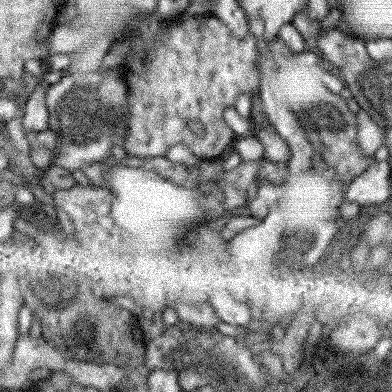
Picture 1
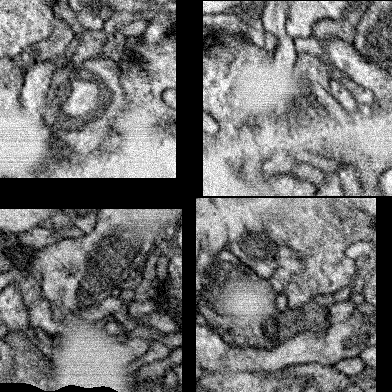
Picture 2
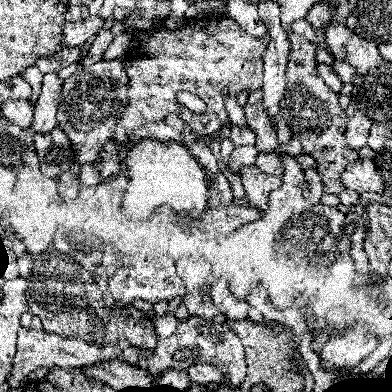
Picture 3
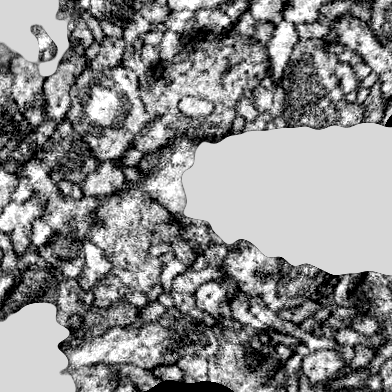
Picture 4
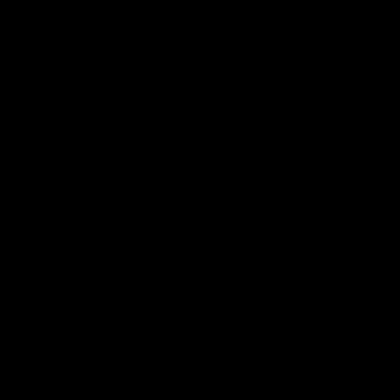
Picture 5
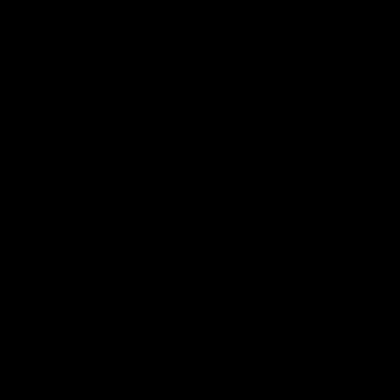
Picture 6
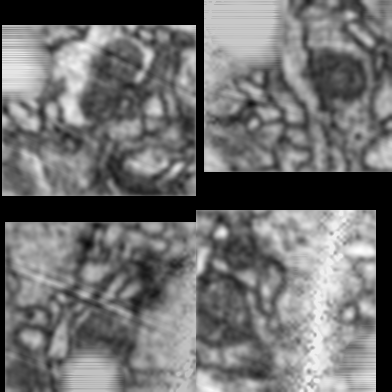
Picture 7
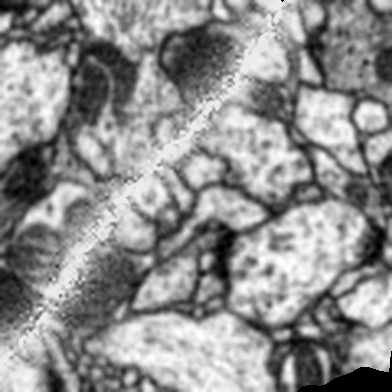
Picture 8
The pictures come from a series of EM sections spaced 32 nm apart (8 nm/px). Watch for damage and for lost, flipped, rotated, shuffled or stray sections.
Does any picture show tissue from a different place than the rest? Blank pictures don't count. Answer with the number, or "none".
8

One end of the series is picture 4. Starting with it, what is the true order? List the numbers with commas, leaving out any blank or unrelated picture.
4, 2, 3, 7, 1

